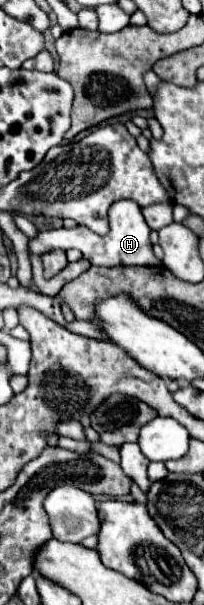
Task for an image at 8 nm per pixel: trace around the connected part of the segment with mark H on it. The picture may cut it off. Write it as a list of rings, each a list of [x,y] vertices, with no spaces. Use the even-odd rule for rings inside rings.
[[[122,199],[116,201],[110,211],[110,233],[100,237],[96,233],[92,233],[88,227],[78,225],[74,229],[52,229],[52,231],[40,231],[34,239],[30,239],[28,243],[28,253],[30,255],[42,255],[48,249],[78,249],[86,261],[90,261],[90,265],[98,265],[98,267],[116,267],[116,265],[160,265],[162,261],[156,259],[154,251],[152,251],[152,243],[150,243],[150,227],[146,225],[142,211],[136,203]]]

